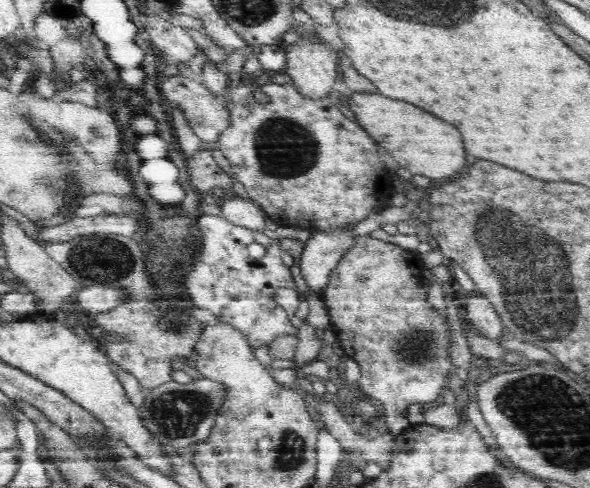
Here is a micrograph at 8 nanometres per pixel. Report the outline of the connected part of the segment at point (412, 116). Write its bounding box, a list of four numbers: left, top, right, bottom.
[347,90,466,181]

